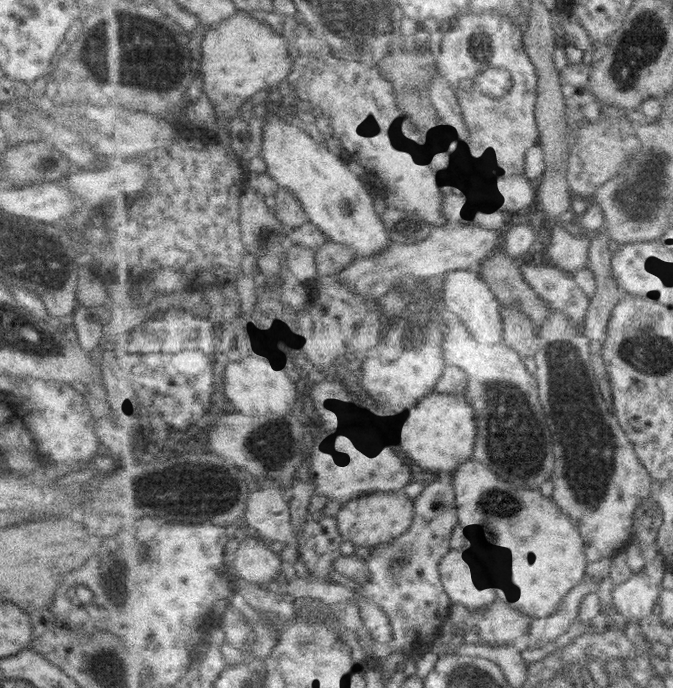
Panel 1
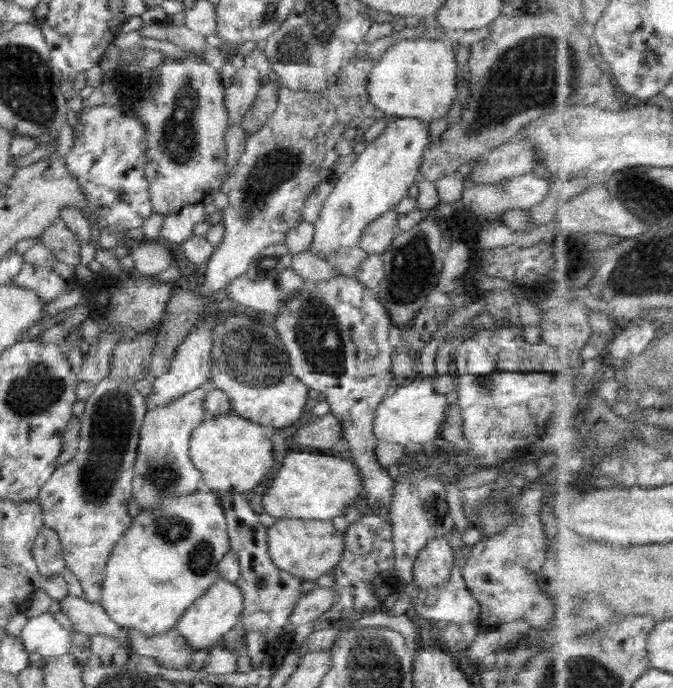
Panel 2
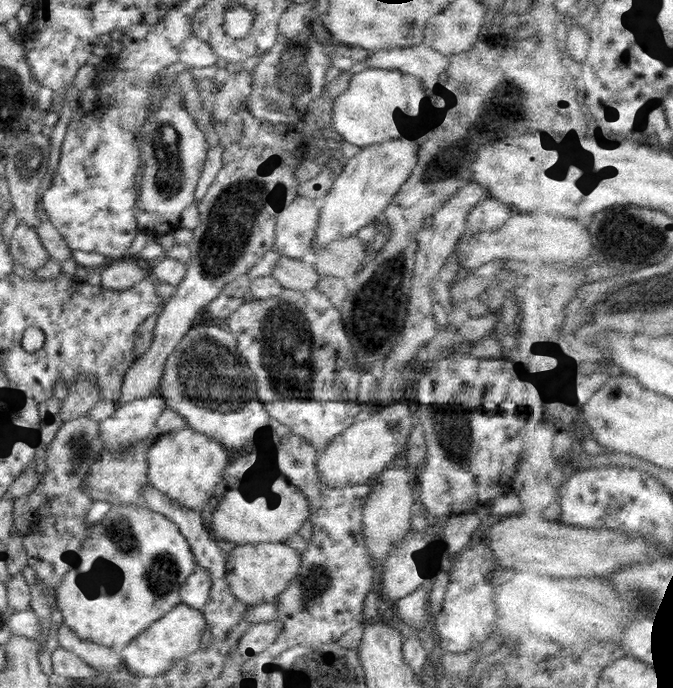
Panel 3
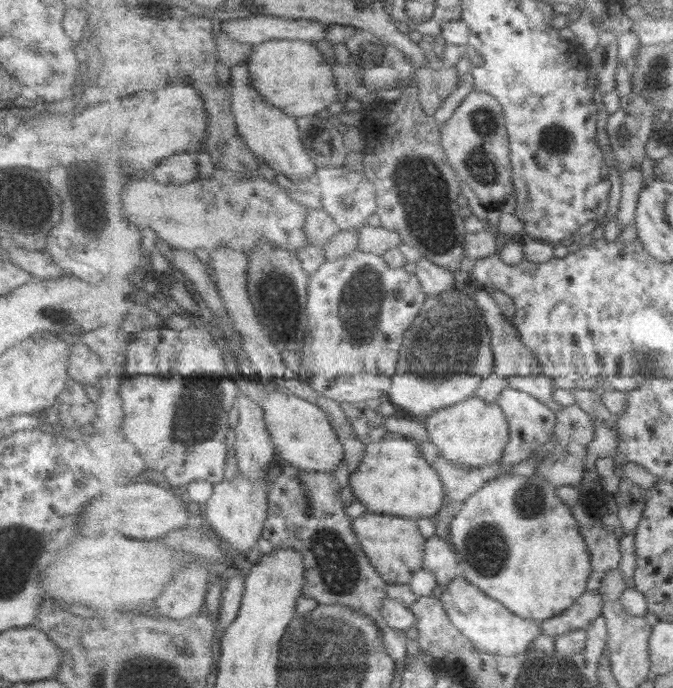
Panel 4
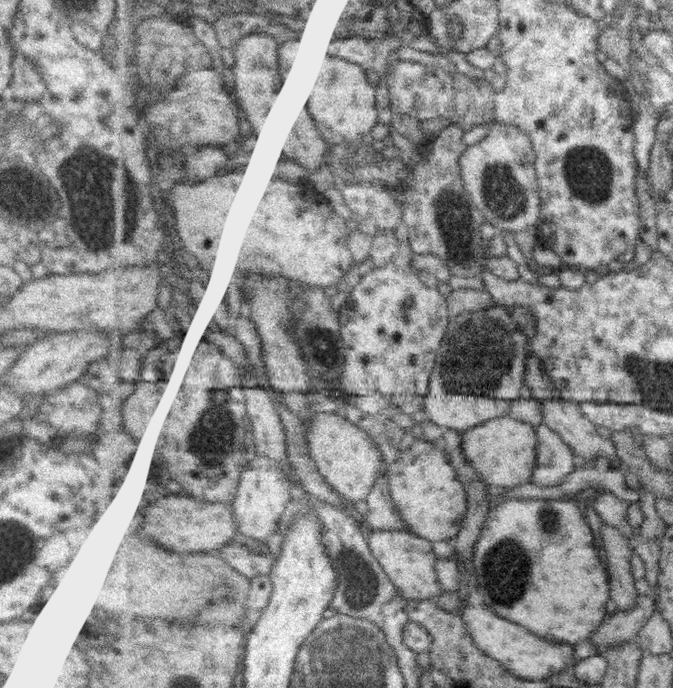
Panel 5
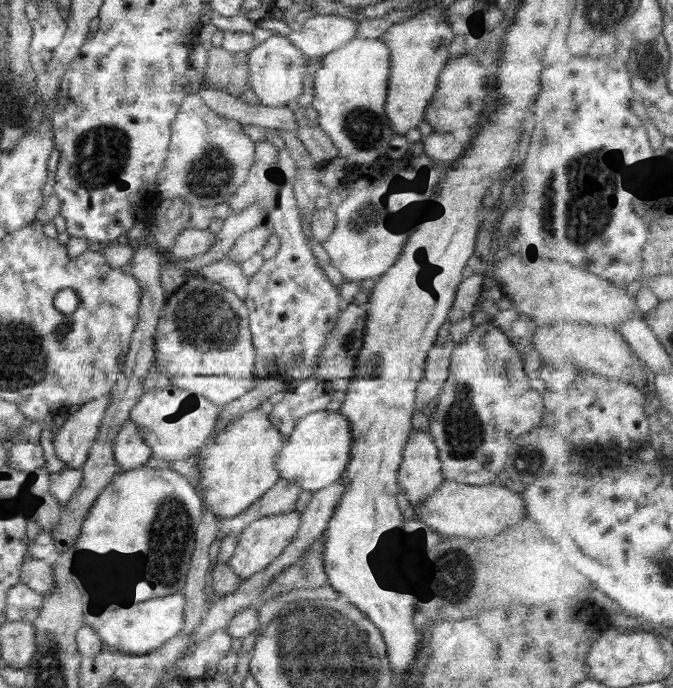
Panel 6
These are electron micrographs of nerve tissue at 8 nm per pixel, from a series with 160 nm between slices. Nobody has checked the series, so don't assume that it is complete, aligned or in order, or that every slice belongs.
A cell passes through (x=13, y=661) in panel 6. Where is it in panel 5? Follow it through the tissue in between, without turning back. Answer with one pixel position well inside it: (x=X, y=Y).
(x=656, y=681)

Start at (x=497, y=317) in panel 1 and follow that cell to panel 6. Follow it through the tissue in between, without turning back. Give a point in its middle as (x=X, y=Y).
(x=128, y=451)

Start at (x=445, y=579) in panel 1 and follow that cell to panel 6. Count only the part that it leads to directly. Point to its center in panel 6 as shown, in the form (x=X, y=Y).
(x=132, y=630)

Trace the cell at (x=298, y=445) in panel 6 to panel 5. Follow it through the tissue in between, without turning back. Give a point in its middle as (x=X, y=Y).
(x=348, y=458)

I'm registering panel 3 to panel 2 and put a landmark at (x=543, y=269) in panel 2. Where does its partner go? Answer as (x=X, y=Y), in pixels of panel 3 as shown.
(x=518, y=302)

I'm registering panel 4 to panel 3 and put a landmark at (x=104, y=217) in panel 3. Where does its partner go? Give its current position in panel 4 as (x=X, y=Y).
(x=545, y=195)

